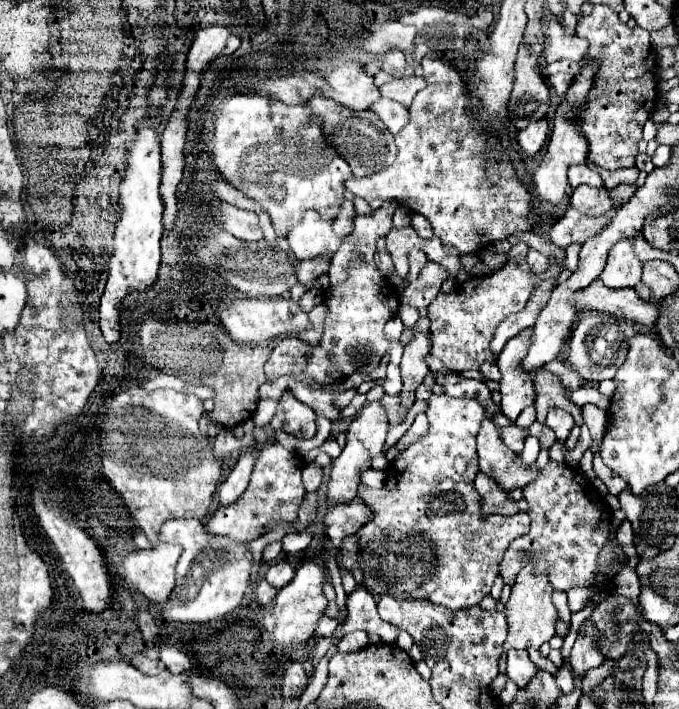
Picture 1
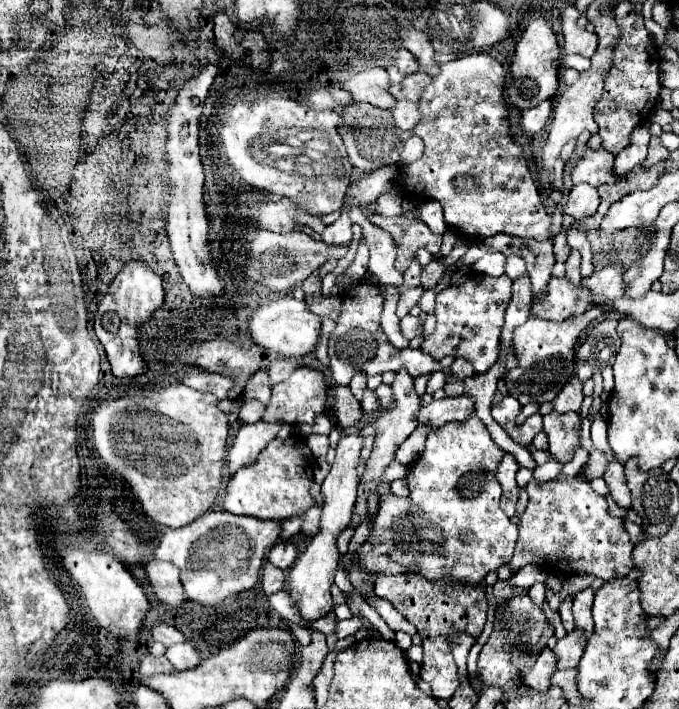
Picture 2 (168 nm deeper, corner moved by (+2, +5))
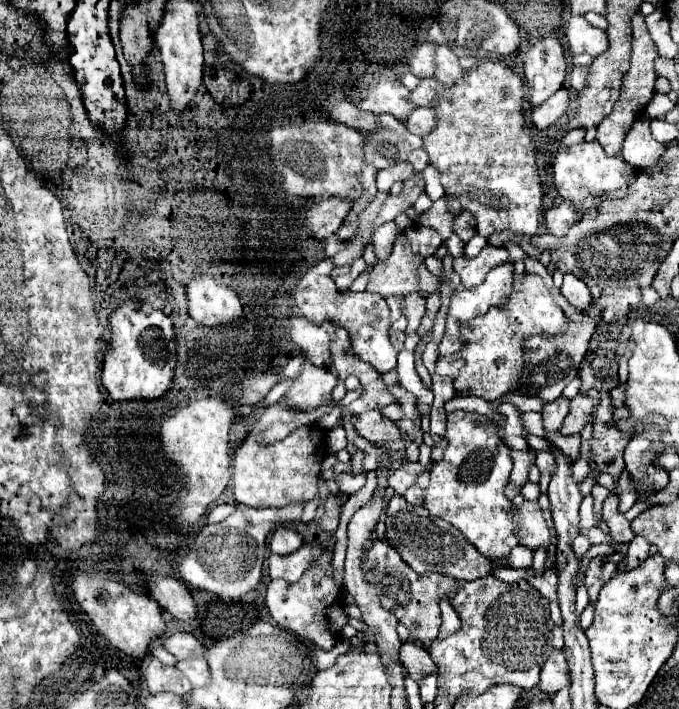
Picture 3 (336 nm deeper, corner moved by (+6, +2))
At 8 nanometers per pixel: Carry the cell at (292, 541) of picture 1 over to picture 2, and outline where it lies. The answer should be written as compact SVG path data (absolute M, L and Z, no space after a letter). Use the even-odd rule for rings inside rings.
M312 506L306 510L304 526L302 526L304 536L314 536L320 532L320 512L322 512L322 506Z

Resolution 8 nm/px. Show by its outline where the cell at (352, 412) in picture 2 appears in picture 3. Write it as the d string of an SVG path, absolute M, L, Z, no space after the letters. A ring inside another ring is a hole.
M376 409L358 415L354 429L358 431L358 435L362 435L364 439L368 439L372 443L380 443L394 451L404 449L404 433L390 419L382 417L380 411L376 411Z

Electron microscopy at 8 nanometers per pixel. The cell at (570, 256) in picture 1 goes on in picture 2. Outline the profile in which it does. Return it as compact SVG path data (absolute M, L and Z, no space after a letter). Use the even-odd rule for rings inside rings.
M574 250L566 262L566 278L570 278L572 284L580 284L580 254Z

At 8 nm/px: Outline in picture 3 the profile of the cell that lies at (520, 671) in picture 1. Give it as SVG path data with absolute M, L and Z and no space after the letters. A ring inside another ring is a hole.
M554 651L548 661L544 663L544 669L540 671L540 689L544 693L556 693L564 685L568 685L568 667L562 651Z

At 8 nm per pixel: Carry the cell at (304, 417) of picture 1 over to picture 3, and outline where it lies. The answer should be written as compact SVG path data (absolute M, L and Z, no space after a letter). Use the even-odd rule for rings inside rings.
M306 363L302 373L294 379L284 399L290 409L316 409L320 405L332 403L332 389L336 387L336 375L326 367L316 367Z

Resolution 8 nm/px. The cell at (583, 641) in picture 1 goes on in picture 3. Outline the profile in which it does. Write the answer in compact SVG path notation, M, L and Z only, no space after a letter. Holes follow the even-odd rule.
M596 557L596 559L592 559L592 563L590 563L588 571L586 571L586 579L584 579L584 585L586 585L586 589L588 589L588 597L590 597L590 605L596 603L598 591L600 591L600 587L604 585L604 581L600 579L600 571L602 571L600 557Z

